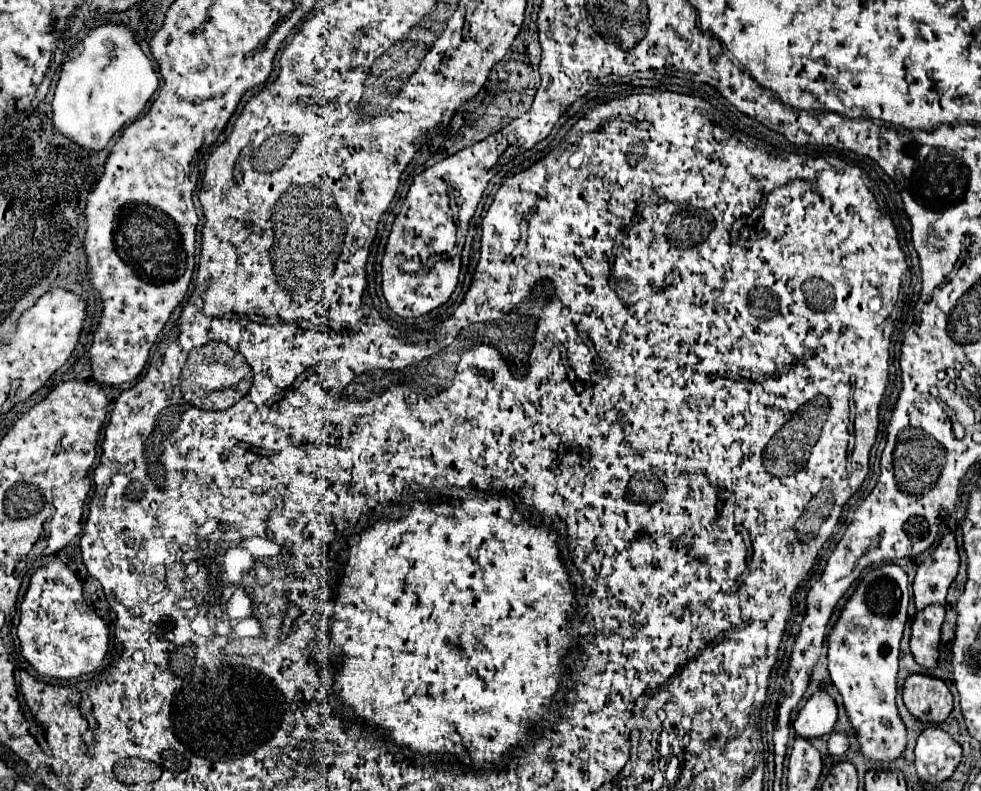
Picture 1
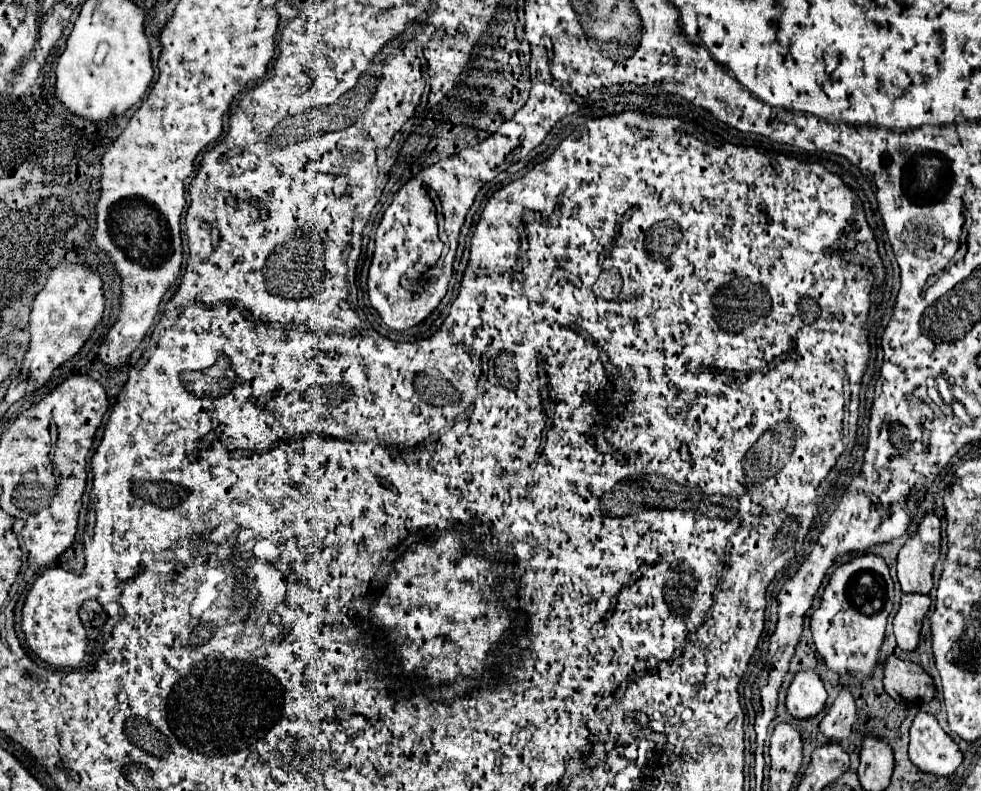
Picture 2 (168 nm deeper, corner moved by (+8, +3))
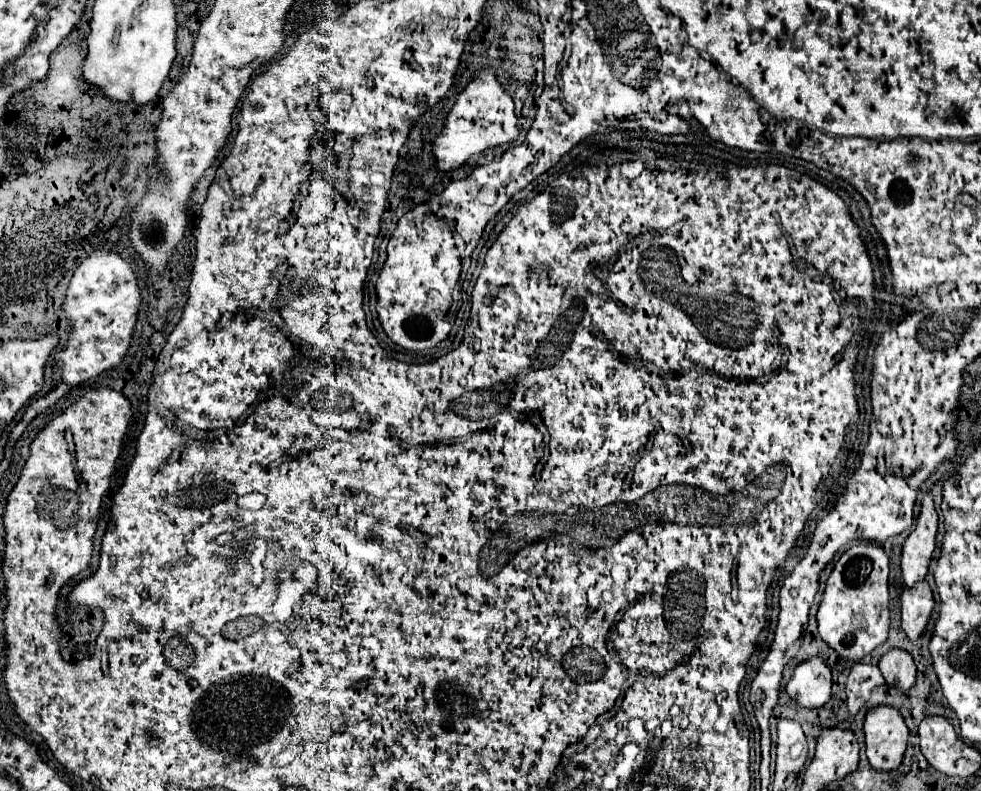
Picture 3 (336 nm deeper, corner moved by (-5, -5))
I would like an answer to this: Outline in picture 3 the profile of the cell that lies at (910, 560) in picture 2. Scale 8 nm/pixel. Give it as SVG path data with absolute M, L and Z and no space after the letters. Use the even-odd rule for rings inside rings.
M925 493L921 511L917 515L915 529L903 541L901 547L901 573L907 585L913 585L927 575L927 567L935 549L937 535L937 511L933 507L933 495Z

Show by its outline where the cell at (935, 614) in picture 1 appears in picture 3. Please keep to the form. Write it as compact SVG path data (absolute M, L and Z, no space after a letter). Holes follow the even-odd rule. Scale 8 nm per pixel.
M919 581L913 587L905 587L901 593L901 629L911 641L919 639L925 631L929 615L933 611L933 595L927 581Z

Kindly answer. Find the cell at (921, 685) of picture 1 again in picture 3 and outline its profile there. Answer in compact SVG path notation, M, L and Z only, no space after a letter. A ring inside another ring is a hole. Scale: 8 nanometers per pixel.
M891 649L879 659L879 669L887 681L887 685L897 687L901 691L909 691L915 685L915 663L909 651L905 649Z

